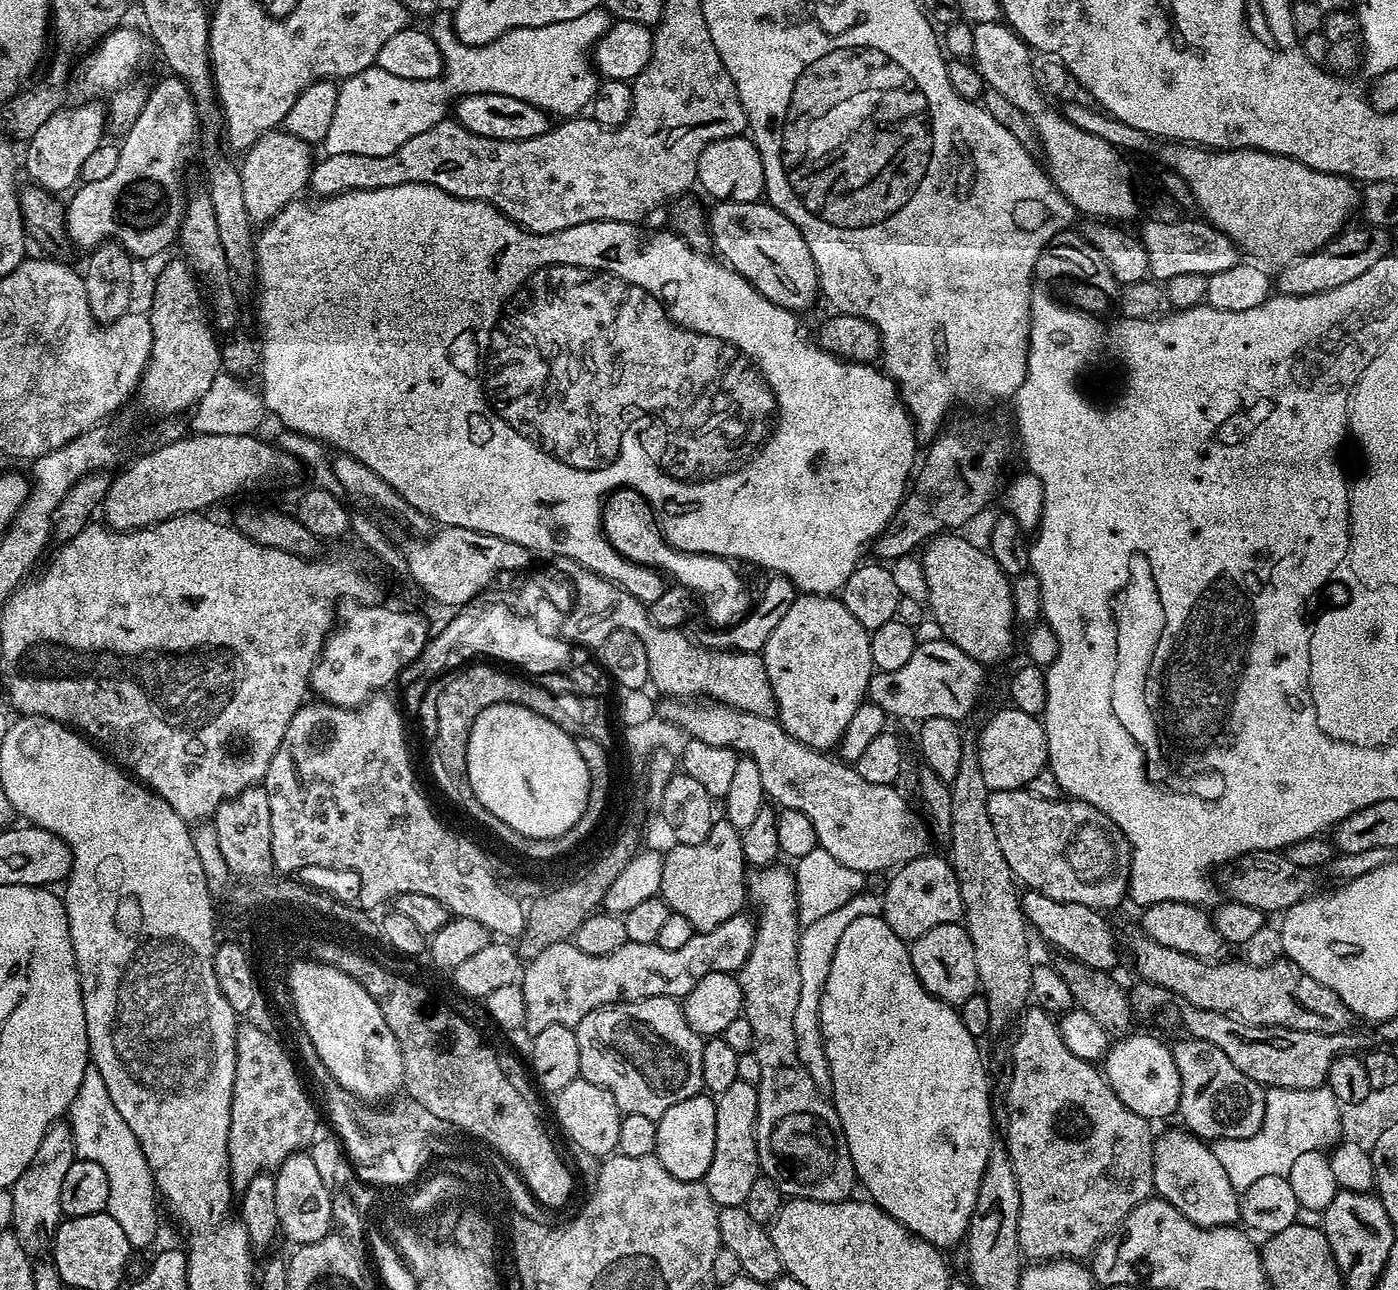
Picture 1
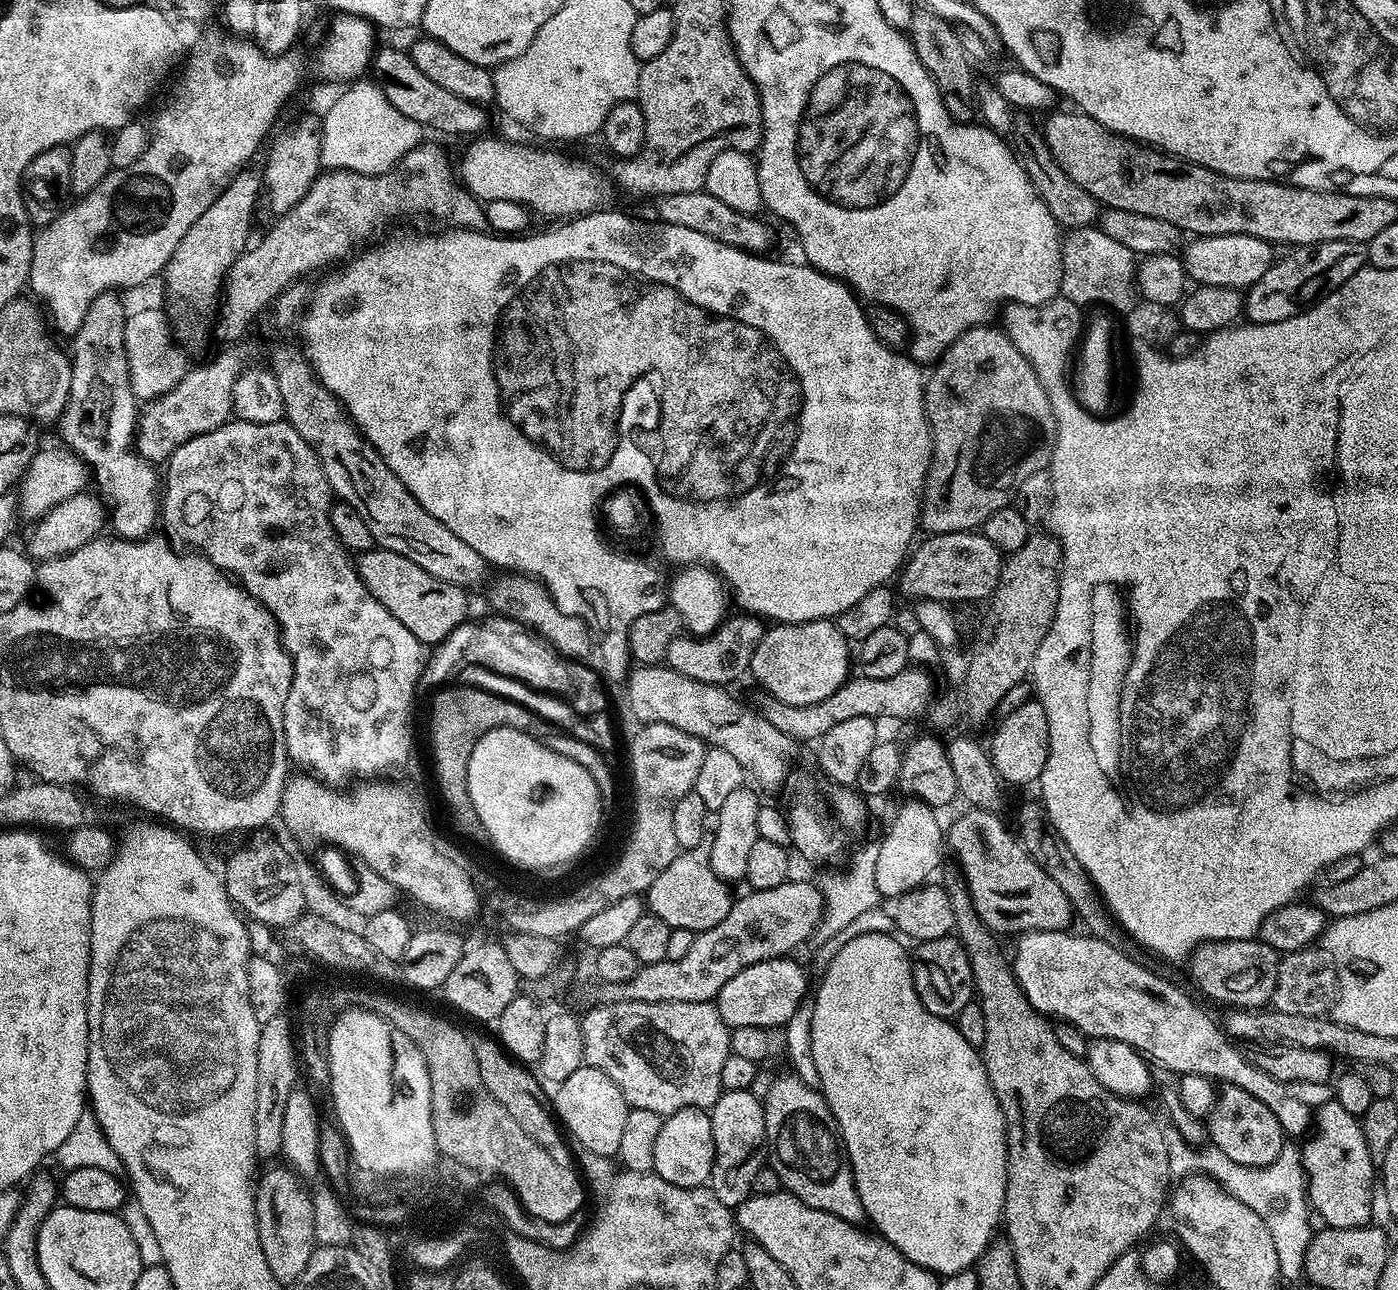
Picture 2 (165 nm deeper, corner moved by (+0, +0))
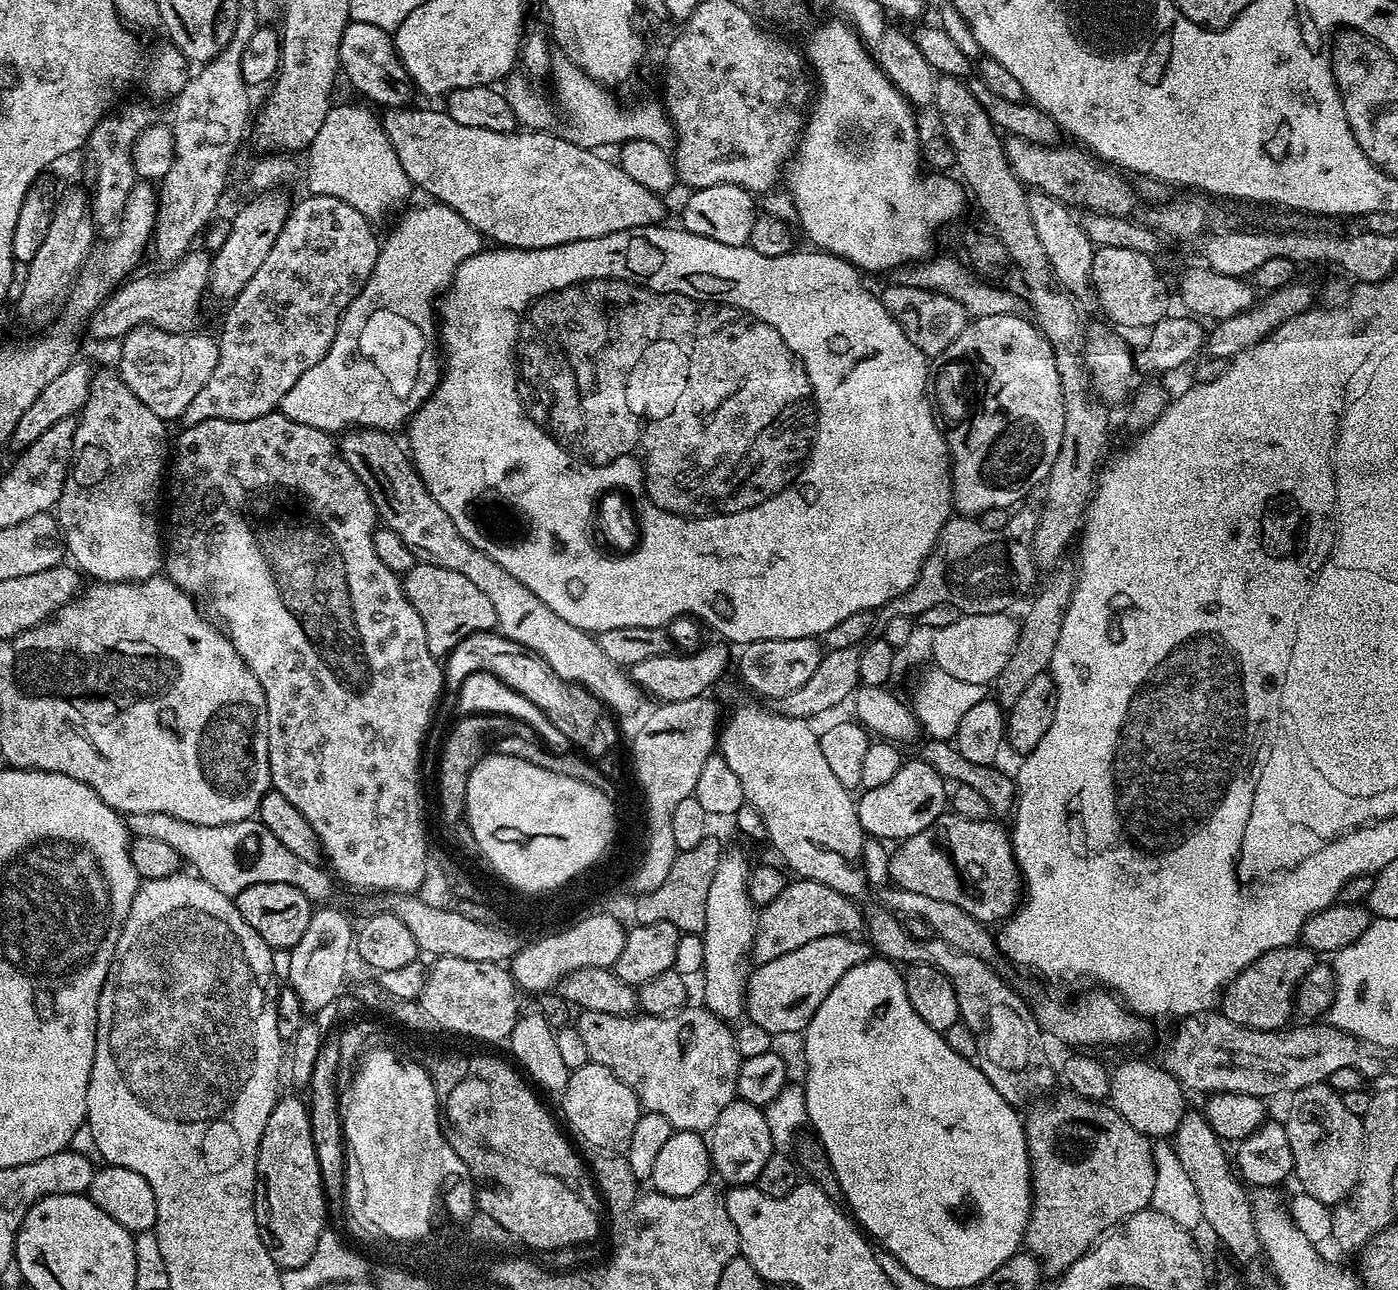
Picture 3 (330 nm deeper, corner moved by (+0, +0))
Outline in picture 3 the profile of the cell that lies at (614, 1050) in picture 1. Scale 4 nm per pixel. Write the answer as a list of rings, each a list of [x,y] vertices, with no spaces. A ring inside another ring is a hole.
[[[685,1006],[671,1016],[649,1016],[633,1014],[615,1016],[581,1011],[580,1021],[574,1026],[582,1034],[591,1063],[606,1066],[640,1099],[641,1109],[662,1114],[673,1129],[681,1132],[707,1133],[718,1122],[718,1114],[726,1110],[737,1099],[738,1070],[740,1055],[736,1049],[736,1037],[733,1029],[720,1017],[703,1006]]]

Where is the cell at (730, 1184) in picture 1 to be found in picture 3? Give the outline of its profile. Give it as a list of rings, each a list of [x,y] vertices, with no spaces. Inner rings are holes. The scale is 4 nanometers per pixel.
[[[737,1098],[718,1114],[718,1122],[710,1129],[710,1164],[715,1175],[717,1172],[725,1180],[725,1185],[755,1185],[758,1174],[762,1174],[762,1166],[766,1166],[766,1158],[772,1154],[770,1129],[763,1108]]]

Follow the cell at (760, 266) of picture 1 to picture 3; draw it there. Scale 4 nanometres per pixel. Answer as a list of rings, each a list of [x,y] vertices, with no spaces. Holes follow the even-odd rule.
[[[412,107],[390,108],[382,116],[384,133],[390,146],[394,146],[394,154],[398,154],[398,162],[402,162],[402,170],[406,170],[409,181],[415,187],[417,184],[422,191],[432,195],[429,197],[433,201],[462,214],[462,218],[466,218],[466,222],[470,222],[470,226],[474,226],[480,231],[481,237],[488,239],[489,236],[497,245],[506,248],[549,248],[550,246],[562,246],[566,242],[582,242],[586,238],[602,238],[606,234],[614,234],[618,230],[656,226],[663,221],[660,220],[664,216],[664,204],[660,201],[663,199],[657,193],[646,190],[646,186],[638,186],[638,182],[634,182],[634,178],[630,178],[630,174],[626,174],[626,170],[622,170],[619,163],[612,161],[611,164],[606,157],[600,156],[604,154],[599,151],[583,148],[581,144],[573,144],[563,135],[560,135],[561,137],[551,136],[551,131],[548,130],[517,130],[514,132],[478,130],[474,126],[462,126],[458,122],[454,122],[454,118],[450,118],[447,111],[435,112],[432,108]]]

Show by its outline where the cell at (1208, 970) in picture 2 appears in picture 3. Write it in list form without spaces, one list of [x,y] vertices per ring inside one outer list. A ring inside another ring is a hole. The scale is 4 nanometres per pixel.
[[[1303,946],[1270,950],[1228,984],[1222,993],[1222,1014],[1247,1028],[1279,1032],[1289,1027],[1297,991],[1318,963],[1317,953]]]

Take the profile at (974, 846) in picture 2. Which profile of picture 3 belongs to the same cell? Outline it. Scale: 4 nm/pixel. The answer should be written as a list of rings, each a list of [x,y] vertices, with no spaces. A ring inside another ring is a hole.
[[[955,814],[939,816],[926,830],[914,834],[908,840],[901,840],[895,845],[889,858],[887,879],[893,881],[904,892],[913,892],[925,901],[939,898],[942,902],[951,902],[966,910],[974,919],[985,926],[1006,920],[1016,911],[1022,900],[1022,877],[1016,865],[1016,855],[1012,853],[1012,842],[1007,831],[996,824],[995,819],[967,820]]]

